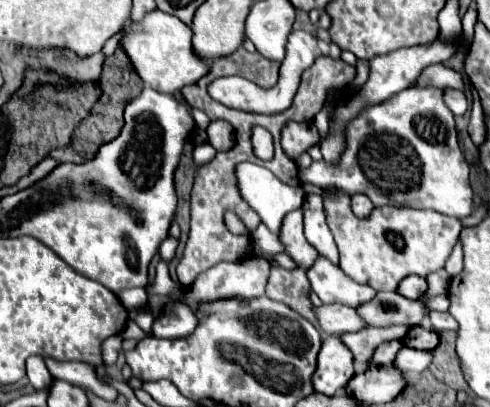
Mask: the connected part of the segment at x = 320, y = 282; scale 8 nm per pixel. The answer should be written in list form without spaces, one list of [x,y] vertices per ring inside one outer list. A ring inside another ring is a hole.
[[[318,256],[316,262],[306,270],[310,288],[318,294],[324,304],[338,302],[344,306],[360,306],[376,296],[376,290],[368,284],[358,284],[350,276],[346,276],[340,266],[328,262],[328,258]],[[336,298],[336,300],[330,300]]]

